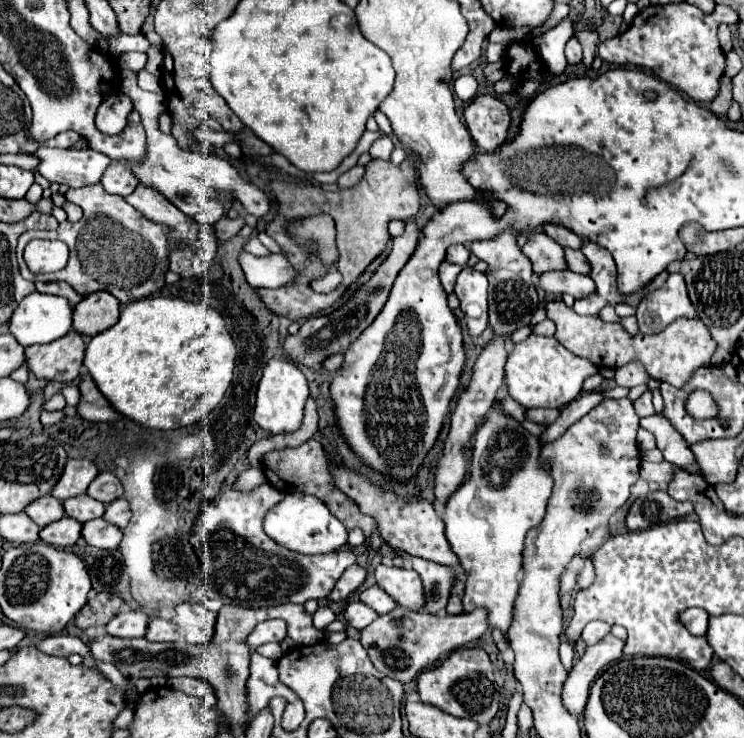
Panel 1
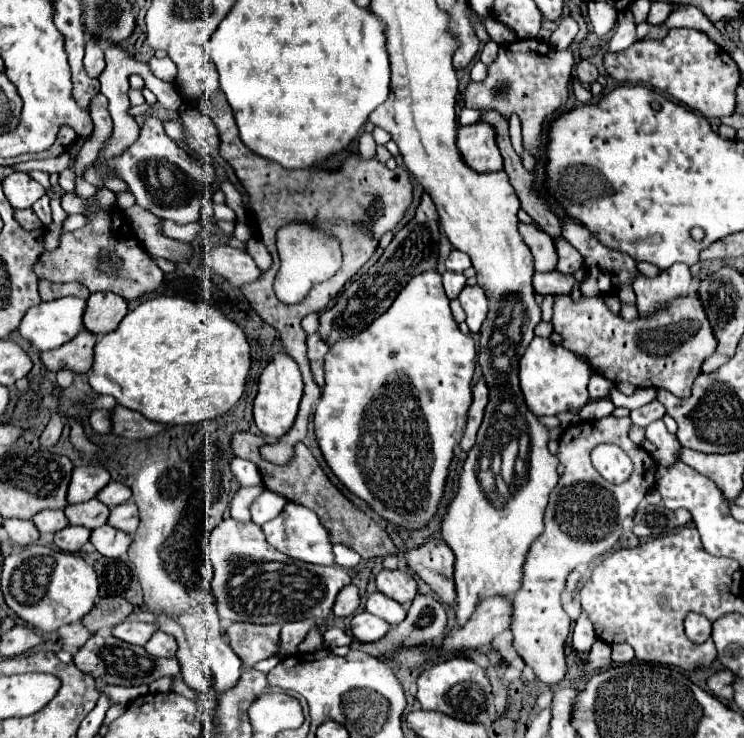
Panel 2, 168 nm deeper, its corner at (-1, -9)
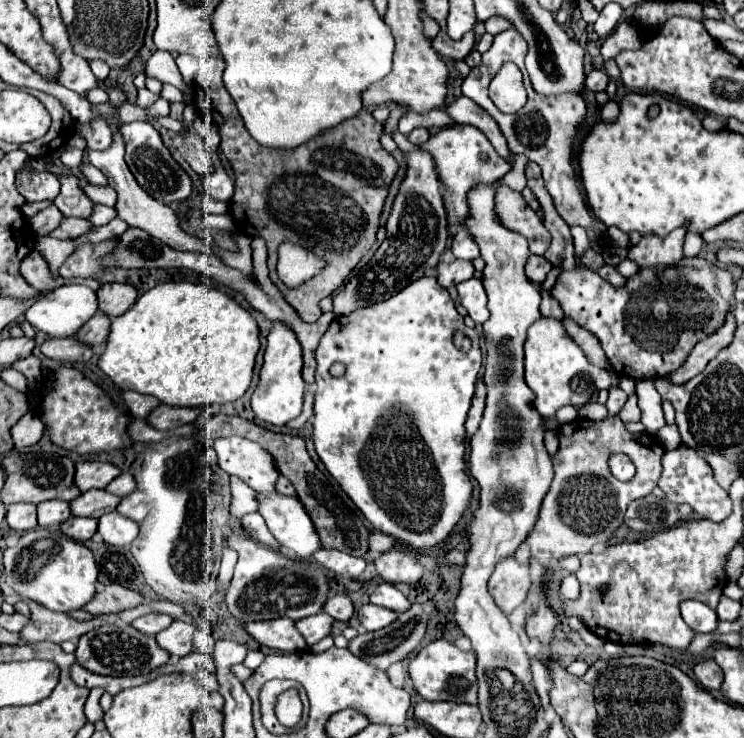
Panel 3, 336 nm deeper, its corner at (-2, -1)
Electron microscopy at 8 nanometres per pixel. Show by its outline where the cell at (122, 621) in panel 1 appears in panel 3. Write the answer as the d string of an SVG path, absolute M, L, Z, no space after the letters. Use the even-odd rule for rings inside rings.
M146 614L146 616L136 618L136 620L132 622L132 626L134 626L136 630L140 630L142 634L150 634L150 636L158 634L160 630L168 628L170 624L172 624L172 618L170 618L168 614Z

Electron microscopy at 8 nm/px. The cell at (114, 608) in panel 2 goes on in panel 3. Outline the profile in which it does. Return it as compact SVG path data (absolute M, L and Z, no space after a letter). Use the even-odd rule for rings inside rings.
M108 584L104 586L102 592L98 592L86 606L84 610L90 614L118 614L122 610L130 610L138 604L142 604L144 598L120 584Z

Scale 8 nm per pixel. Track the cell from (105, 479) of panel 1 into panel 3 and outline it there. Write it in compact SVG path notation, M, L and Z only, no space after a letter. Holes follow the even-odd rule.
M122 472L118 478L114 478L108 486L106 486L106 490L110 492L110 494L114 494L114 496L126 496L126 494L130 494L130 492L134 492L134 488L136 488L136 480L134 480L134 476L132 474L128 474L128 472Z

